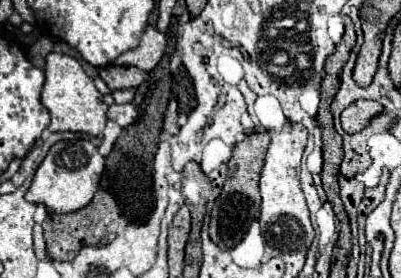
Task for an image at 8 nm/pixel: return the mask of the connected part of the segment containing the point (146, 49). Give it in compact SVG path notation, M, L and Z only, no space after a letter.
M147 26L147 30L143 32L141 36L141 42L137 48L129 50L127 52L127 58L125 56L119 56L113 64L131 64L131 66L137 66L145 72L151 72L161 56L165 54L165 48L167 48L167 42L165 42L165 34L159 32L155 26Z

